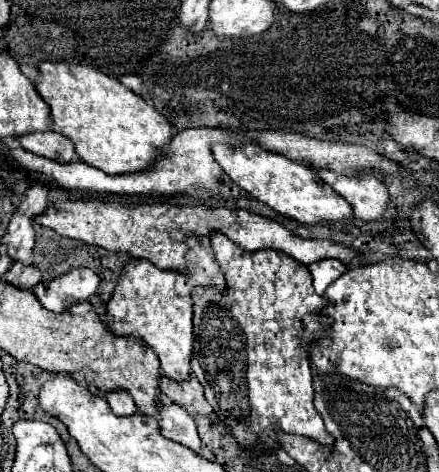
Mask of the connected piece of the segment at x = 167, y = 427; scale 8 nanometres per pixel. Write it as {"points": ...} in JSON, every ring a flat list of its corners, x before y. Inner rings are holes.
{"points":[[159,401,157,419,159,419,159,429,161,429,163,437,169,437,171,441,183,443,185,447,189,447,193,451,199,451,201,441,197,435,195,421,183,407,179,407,177,403,165,405]]}

